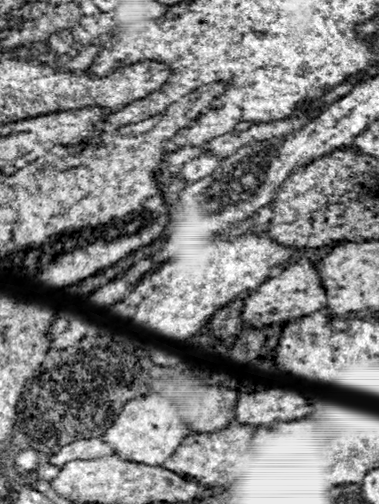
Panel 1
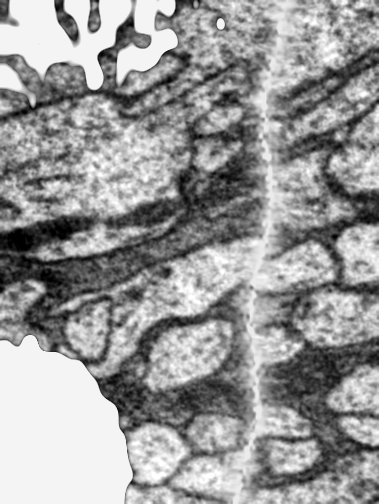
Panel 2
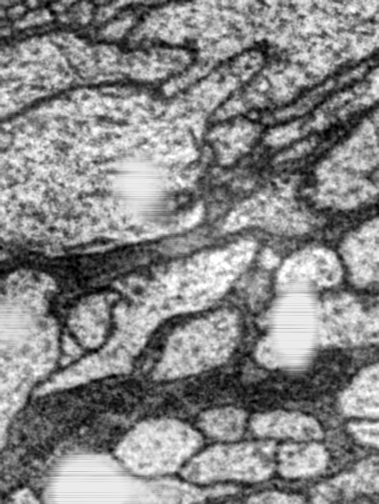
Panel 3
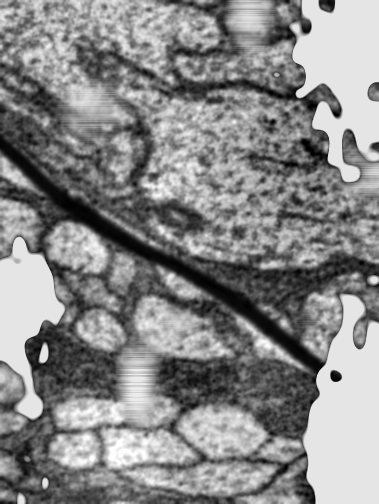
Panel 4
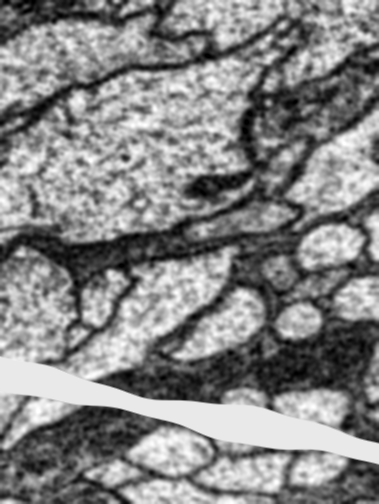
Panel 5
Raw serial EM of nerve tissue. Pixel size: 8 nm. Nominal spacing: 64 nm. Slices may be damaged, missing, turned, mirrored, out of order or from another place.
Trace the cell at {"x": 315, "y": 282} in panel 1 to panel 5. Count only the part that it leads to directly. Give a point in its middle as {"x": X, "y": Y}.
{"x": 330, "y": 245}

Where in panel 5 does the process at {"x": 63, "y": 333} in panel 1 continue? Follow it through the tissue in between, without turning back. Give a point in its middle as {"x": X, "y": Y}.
{"x": 77, "y": 335}

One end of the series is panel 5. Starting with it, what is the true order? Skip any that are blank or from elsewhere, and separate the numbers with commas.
5, 4, 3, 2, 1

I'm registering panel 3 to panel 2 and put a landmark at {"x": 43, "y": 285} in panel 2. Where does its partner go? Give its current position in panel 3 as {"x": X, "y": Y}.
{"x": 44, "y": 280}

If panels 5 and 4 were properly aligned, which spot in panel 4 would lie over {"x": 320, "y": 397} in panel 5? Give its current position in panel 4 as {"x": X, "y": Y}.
{"x": 70, "y": 401}

